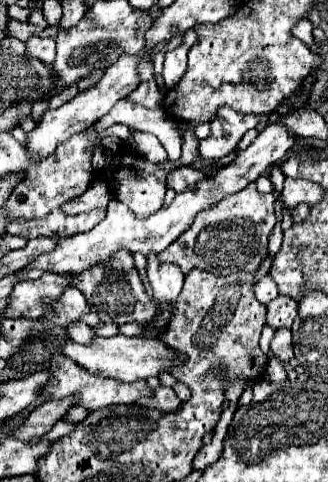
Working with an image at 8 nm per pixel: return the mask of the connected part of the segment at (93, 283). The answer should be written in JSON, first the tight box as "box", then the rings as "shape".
{"box":[75,250,155,324],"shape":[[[121,250],[115,252],[111,264],[97,264],[89,270],[83,270],[75,278],[75,288],[79,288],[87,296],[87,302],[91,304],[93,312],[97,312],[103,322],[111,320],[115,324],[125,324],[125,322],[151,322],[155,318],[155,306],[151,300],[147,300],[147,294],[141,288],[139,278],[131,276],[131,264],[133,264],[131,254]]]}

